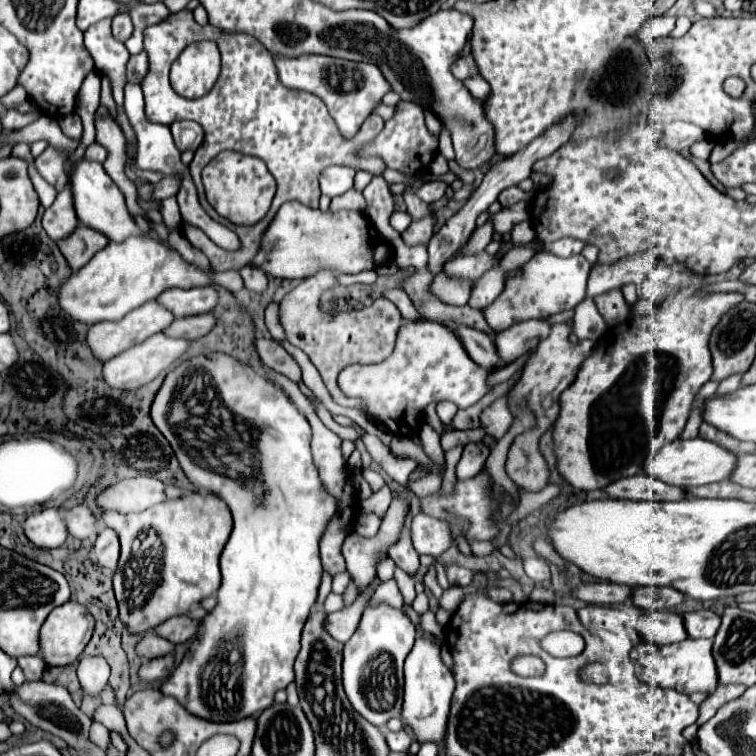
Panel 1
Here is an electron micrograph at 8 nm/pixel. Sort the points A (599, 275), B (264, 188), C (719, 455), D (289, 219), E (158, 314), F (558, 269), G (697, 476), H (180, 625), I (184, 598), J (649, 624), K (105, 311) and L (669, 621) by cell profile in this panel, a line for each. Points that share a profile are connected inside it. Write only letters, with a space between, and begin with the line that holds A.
A
B
C G
D
E
F
H
I
J L
K

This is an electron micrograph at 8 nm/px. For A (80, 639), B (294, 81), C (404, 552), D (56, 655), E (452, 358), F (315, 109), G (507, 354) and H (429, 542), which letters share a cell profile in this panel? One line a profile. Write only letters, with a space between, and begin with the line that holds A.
A D
B
C
E
F
G
H

